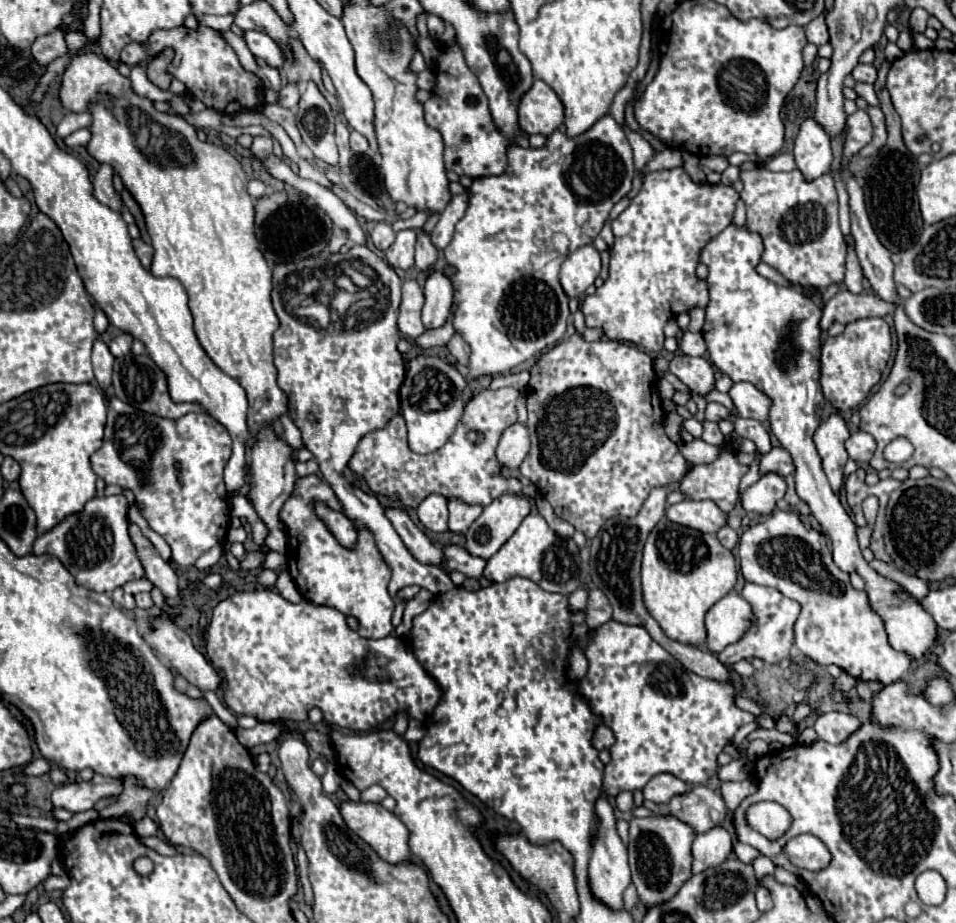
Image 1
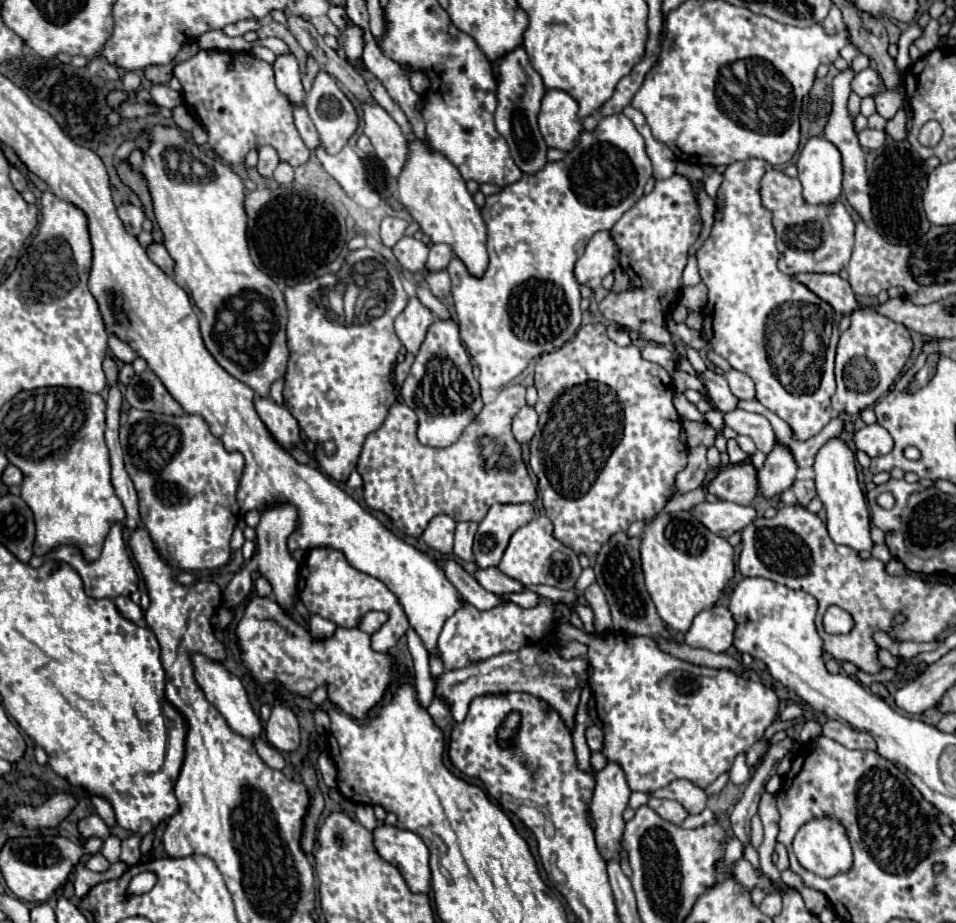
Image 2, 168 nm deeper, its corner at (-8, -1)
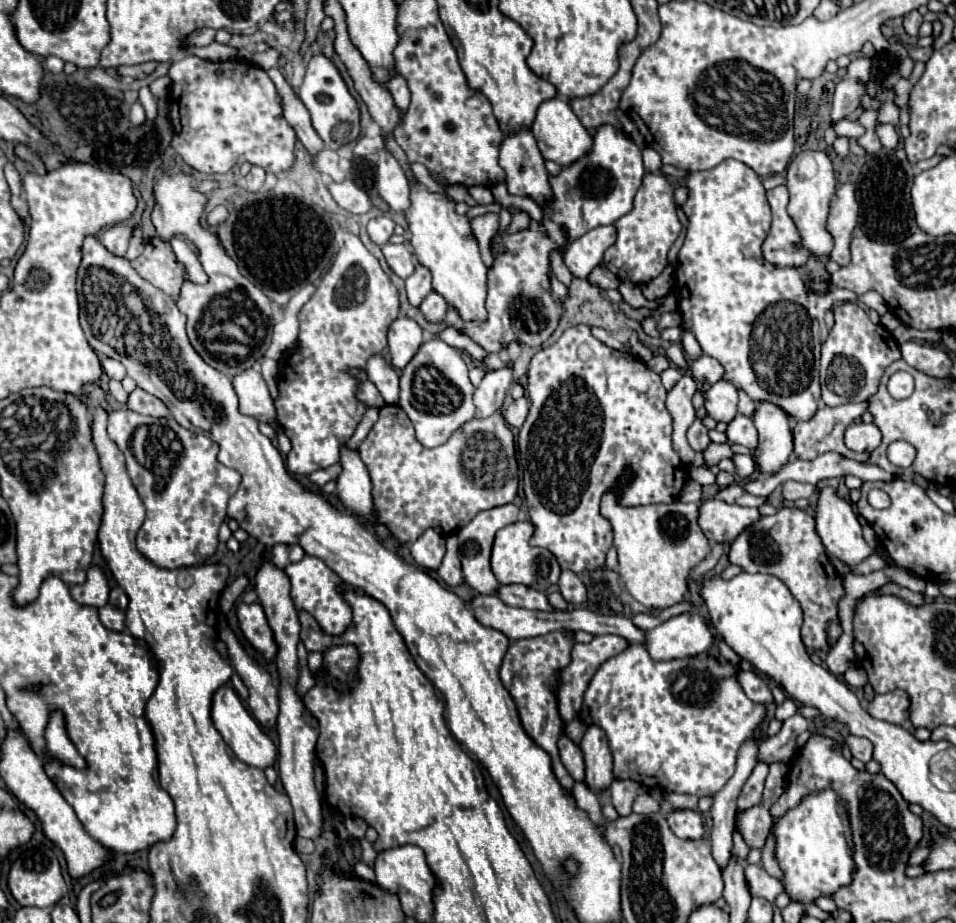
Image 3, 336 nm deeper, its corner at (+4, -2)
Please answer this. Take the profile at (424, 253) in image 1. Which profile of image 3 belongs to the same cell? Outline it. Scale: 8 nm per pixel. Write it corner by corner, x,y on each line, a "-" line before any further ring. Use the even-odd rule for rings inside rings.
435,291
429,293
425,297
425,301
421,303
421,313
423,317
429,321
429,323
435,323
435,325
441,325
445,321
445,313
447,313
447,303
441,295
437,295

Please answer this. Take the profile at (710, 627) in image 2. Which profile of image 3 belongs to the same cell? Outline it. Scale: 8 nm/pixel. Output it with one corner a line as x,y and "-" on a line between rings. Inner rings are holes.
681,613
651,631
645,631
645,649
653,661
671,661
707,651
713,643
705,619
697,613

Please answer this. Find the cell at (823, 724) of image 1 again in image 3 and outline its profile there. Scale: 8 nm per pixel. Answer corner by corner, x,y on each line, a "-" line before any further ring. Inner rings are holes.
849,735
847,737
847,745
851,749
851,755
857,757
859,761
867,763
867,761
873,759
873,743
869,743
869,739
857,737
857,735

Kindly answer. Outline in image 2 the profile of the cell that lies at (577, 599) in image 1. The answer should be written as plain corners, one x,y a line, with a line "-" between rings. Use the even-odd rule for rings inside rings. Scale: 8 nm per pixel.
575,602
573,606
569,606
569,610
571,610
571,612
577,612
577,616
583,620
583,630
586,633
595,633
595,628
593,626
593,612
591,612
591,608
589,608
587,604

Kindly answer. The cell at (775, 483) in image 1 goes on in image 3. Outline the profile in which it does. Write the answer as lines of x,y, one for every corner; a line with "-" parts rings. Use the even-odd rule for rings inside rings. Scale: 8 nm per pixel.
761,401
755,407
753,421
759,431
759,447
755,449
759,471
775,473
789,461
793,453
789,415
775,403

